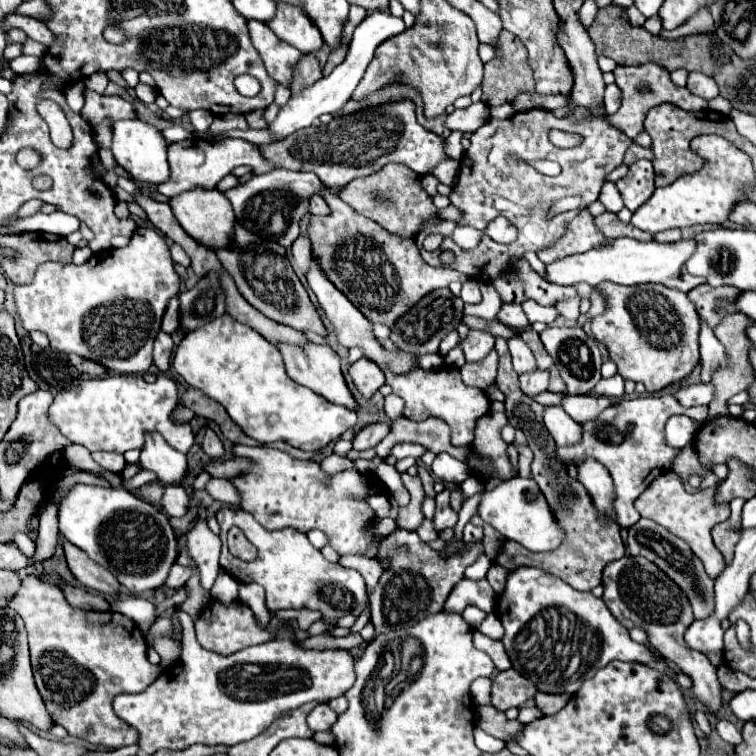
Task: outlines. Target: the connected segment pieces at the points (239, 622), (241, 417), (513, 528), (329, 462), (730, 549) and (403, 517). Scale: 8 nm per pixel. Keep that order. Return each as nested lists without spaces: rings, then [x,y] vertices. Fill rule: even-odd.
[[[210,600],[208,606],[198,616],[198,620],[194,622],[194,630],[196,630],[196,640],[202,648],[212,650],[212,652],[222,654],[222,656],[230,656],[246,646],[264,644],[264,642],[270,642],[276,638],[276,632],[264,632],[262,628],[256,626],[254,612],[246,604],[242,604],[240,600],[232,602],[230,606],[224,606],[218,600]]]
[[[228,314],[208,322],[206,326],[200,326],[188,332],[174,352],[172,366],[186,380],[186,384],[202,390],[206,396],[220,402],[226,408],[228,416],[244,430],[244,434],[254,438],[260,444],[270,444],[280,440],[300,450],[320,450],[320,448],[326,448],[330,442],[336,442],[348,428],[356,424],[354,410],[328,402],[324,396],[288,378],[276,346],[272,346],[256,330],[236,322]]]
[[[516,476],[502,480],[492,490],[484,490],[478,504],[478,516],[496,528],[504,538],[522,544],[530,552],[548,552],[562,542],[562,530],[556,526],[544,494],[540,494],[540,488],[532,482],[532,478]]]
[[[326,456],[320,466],[322,466],[322,470],[328,476],[334,476],[334,474],[338,474],[342,470],[352,470],[354,468],[354,462],[348,460],[348,458],[344,458],[344,456]]]
[[[722,522],[720,526],[714,526],[712,538],[714,538],[716,548],[722,552],[724,562],[730,564],[732,558],[734,558],[734,546],[736,546],[736,542],[740,540],[740,530],[736,532],[736,530],[732,530],[732,528],[728,526],[728,522]]]
[[[410,502],[406,508],[400,508],[396,522],[398,522],[400,528],[414,530],[414,528],[420,526],[420,522],[422,522],[422,514],[420,514],[420,512],[414,512],[414,504]]]

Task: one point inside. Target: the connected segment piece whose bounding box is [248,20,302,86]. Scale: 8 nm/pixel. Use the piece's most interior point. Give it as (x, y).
(279, 58)

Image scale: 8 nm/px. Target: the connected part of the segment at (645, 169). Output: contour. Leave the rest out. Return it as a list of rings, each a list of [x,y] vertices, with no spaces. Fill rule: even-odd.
[[[636,160],[628,174],[616,182],[616,188],[630,212],[636,212],[654,192],[654,170],[650,160]]]

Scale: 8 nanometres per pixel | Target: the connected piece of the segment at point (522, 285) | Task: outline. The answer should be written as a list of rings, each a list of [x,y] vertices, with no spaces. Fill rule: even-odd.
[[[514,258],[508,272],[500,274],[492,280],[492,286],[498,290],[502,302],[522,304],[526,300],[534,300],[542,306],[552,306],[560,298],[574,298],[576,290],[572,286],[550,286],[540,278],[526,258]]]

